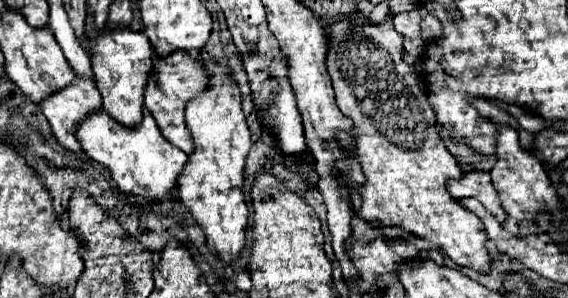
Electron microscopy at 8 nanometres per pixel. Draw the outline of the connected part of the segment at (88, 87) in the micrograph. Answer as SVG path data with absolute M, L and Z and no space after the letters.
M76 76L68 88L42 100L40 110L46 116L58 144L74 154L84 154L76 138L76 128L90 114L102 110L102 96L94 80Z

